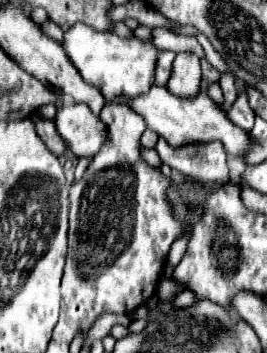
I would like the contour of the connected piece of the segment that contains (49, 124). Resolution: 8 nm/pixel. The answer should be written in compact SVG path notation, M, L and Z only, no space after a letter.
M34 116L34 122L36 122L36 130L38 130L38 134L44 138L46 146L48 146L56 156L68 154L64 142L58 138L58 132L56 132L56 126L54 126L52 120L44 120L44 118L38 120L38 118Z

